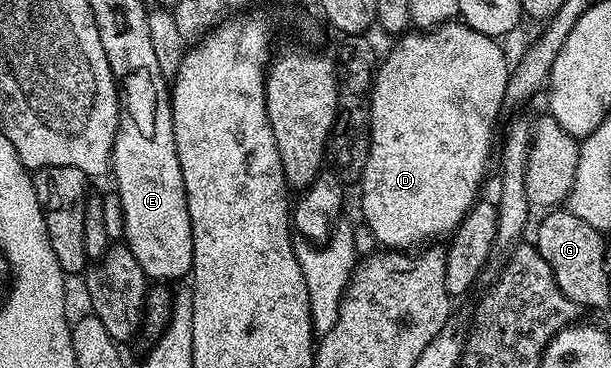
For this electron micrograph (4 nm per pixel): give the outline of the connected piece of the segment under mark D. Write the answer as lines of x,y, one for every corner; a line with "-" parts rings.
462,20
444,22
442,26
436,26
434,30
426,32
407,32
396,42
399,43
388,52
387,59
384,62
382,59
378,63
375,81
371,83
369,95
371,147
369,148
369,160
365,164
365,172
357,189
359,189
359,210
363,213
363,222
367,225
368,232
380,242
380,247
411,252
454,234
461,220
470,212
471,207
480,197
479,185
483,182
483,173
487,170
487,157
491,154
491,137
495,134
495,120
499,116
499,110
504,109
503,97
509,73
509,58
507,62
502,48
499,47
500,43
496,39
489,37
488,34
477,32

